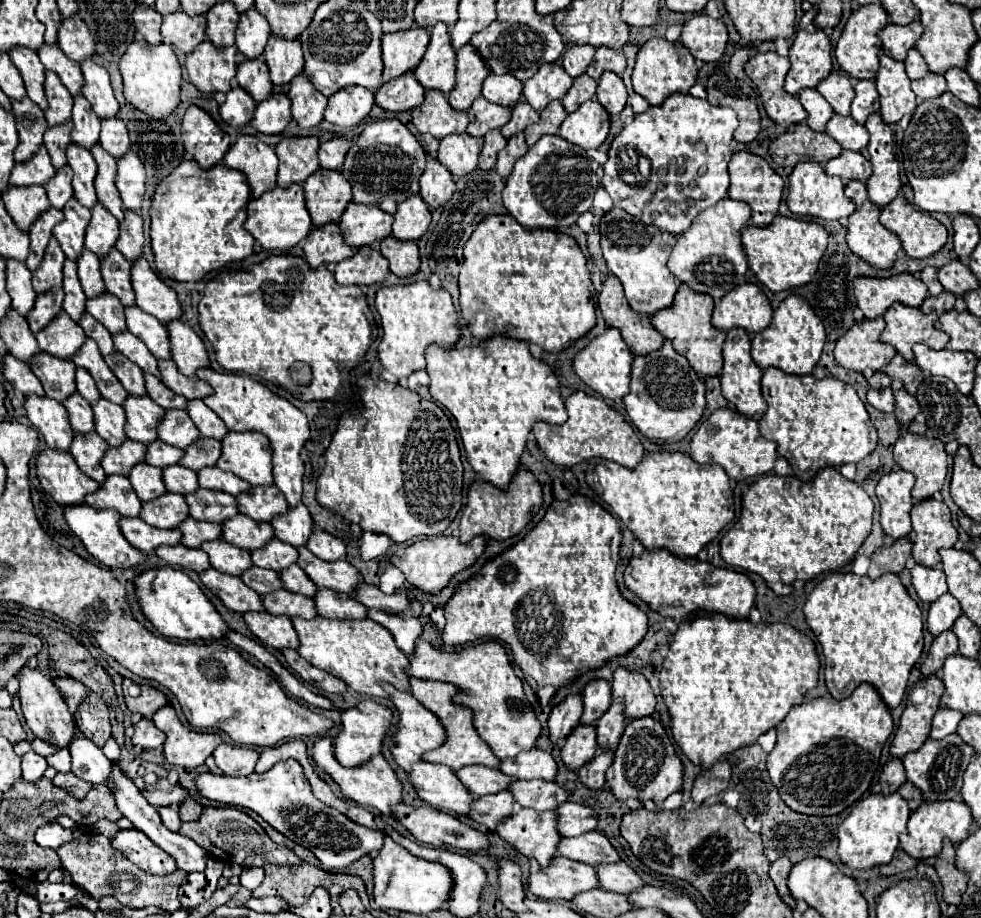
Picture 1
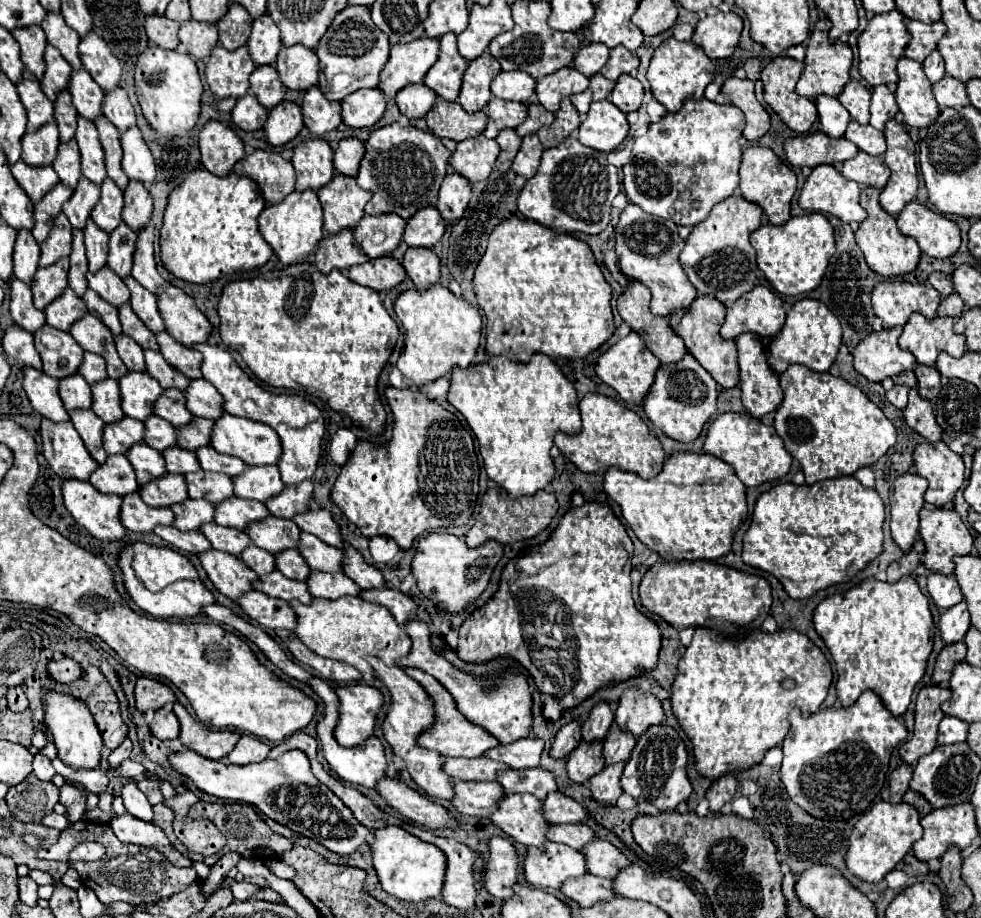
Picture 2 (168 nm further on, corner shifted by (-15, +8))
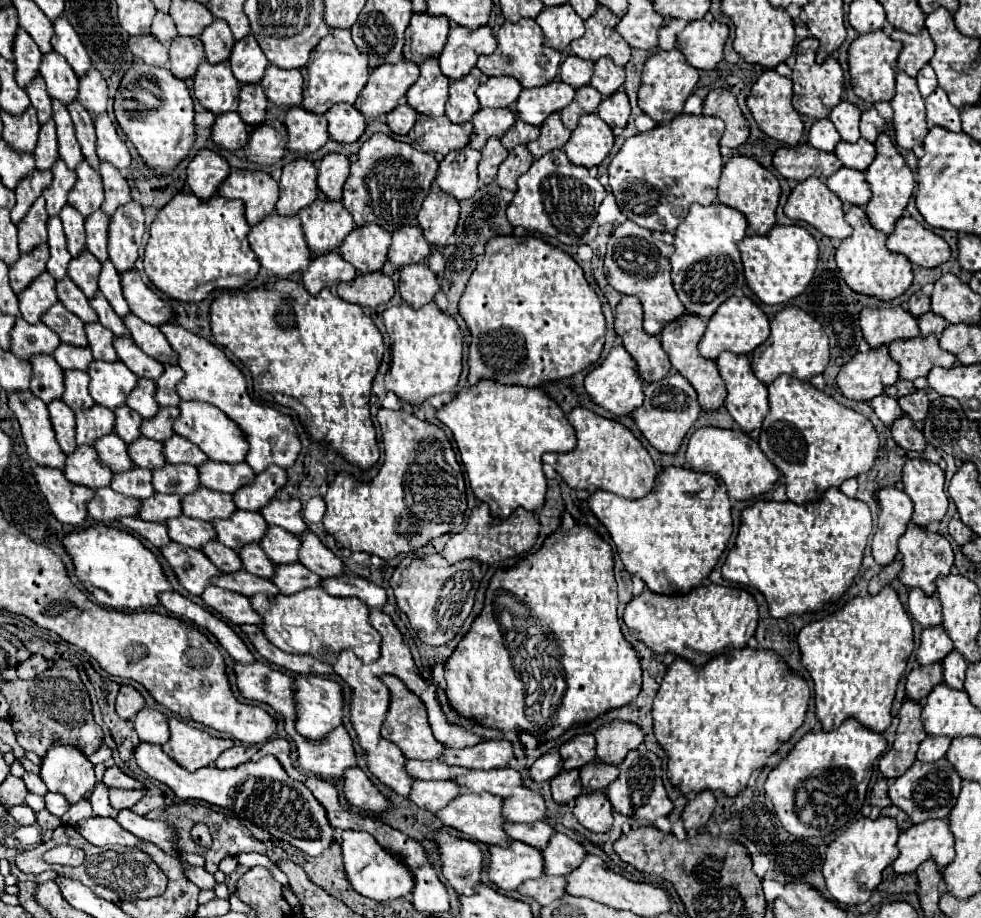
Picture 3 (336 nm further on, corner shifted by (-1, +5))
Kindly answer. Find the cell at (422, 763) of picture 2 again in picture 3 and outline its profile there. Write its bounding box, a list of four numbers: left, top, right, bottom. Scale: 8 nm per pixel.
[366,738,412,796]

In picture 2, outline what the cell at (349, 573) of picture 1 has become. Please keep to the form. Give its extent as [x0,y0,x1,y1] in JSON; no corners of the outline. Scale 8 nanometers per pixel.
[298,533,344,573]

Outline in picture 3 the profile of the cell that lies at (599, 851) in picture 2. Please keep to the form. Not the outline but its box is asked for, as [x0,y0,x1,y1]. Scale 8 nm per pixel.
[540,832,586,876]

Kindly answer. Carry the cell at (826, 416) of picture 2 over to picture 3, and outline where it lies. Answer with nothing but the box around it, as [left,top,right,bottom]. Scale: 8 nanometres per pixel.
[758,376,878,504]

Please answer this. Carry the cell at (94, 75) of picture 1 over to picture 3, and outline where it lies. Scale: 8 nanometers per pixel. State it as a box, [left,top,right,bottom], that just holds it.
[50,16,92,76]

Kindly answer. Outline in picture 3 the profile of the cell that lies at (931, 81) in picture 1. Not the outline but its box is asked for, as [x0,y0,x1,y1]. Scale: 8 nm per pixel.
[926,88,960,132]

